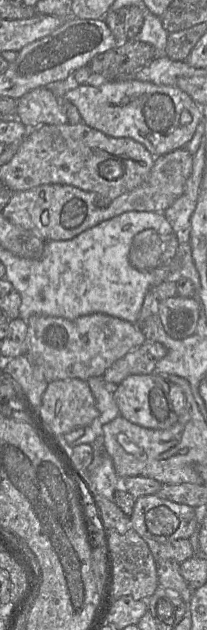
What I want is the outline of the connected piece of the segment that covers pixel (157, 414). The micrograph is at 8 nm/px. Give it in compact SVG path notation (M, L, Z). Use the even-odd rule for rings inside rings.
M157 373L134 374L116 387L114 397L120 415L128 421L149 429L167 429L180 418L185 407L185 394L181 387L167 379L169 375Z

